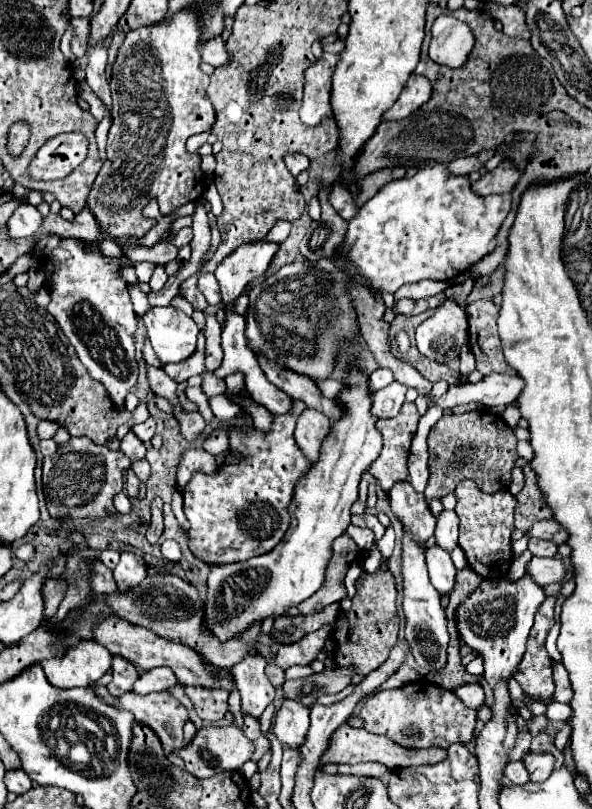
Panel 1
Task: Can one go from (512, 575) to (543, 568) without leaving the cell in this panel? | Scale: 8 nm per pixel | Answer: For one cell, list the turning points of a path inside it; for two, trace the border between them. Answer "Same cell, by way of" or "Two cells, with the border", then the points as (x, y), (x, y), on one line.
Two cells, with the border (526, 574), (525, 567), (527, 566), (527, 563), (530, 561), (530, 558), (533, 558), (534, 556)

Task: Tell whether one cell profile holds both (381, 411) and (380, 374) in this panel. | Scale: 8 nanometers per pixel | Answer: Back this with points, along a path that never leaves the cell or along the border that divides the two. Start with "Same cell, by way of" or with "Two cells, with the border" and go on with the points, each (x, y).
Two cells, with the border (372, 392), (375, 392), (379, 389), (384, 389), (386, 386), (389, 386), (391, 383), (393, 383), (393, 381), (395, 381)

